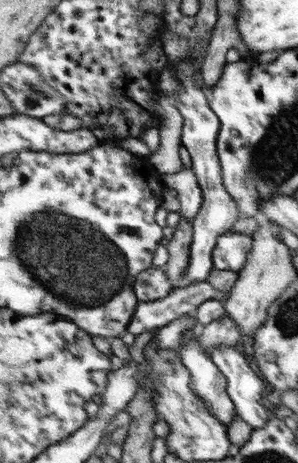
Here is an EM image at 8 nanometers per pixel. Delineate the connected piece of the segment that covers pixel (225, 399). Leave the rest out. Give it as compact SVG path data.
M191 340L191 344L183 348L181 358L191 372L191 390L229 427L237 412L236 404L227 392L225 374L217 368L210 356L205 356L205 351L197 340Z

